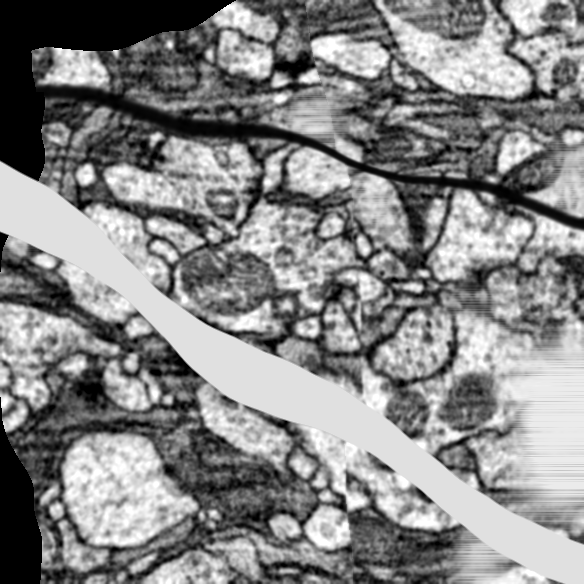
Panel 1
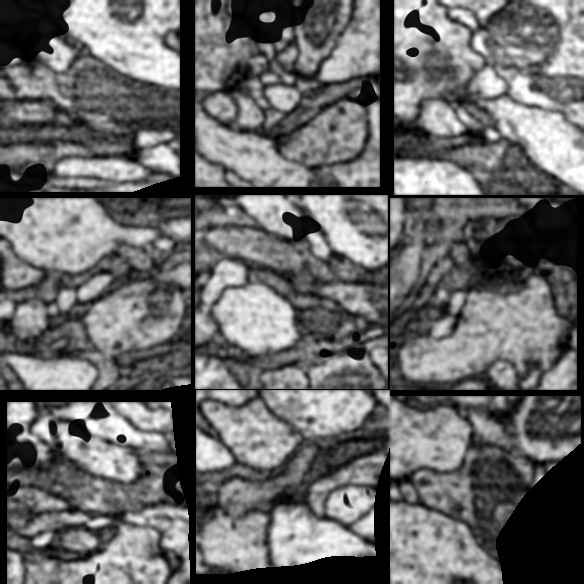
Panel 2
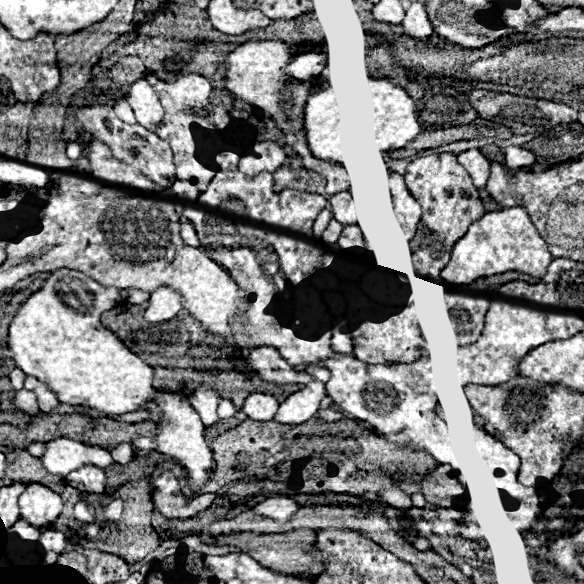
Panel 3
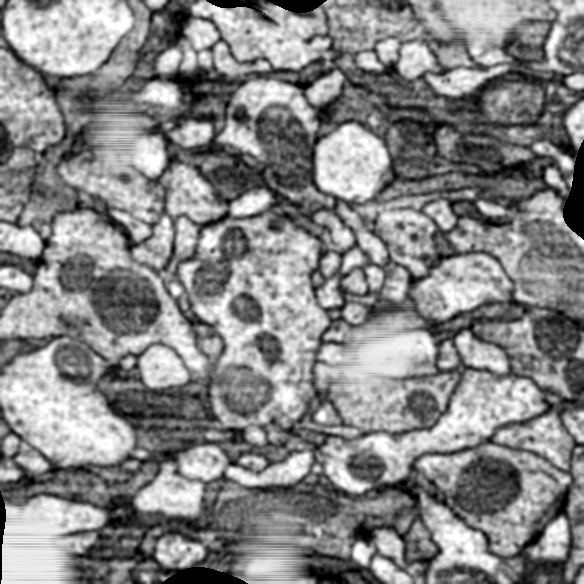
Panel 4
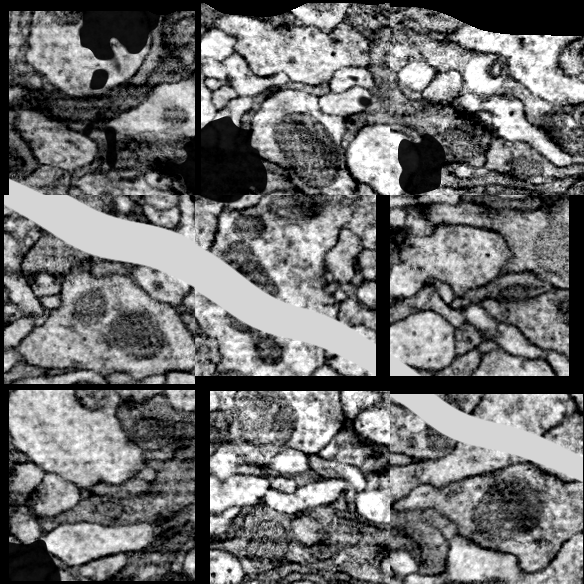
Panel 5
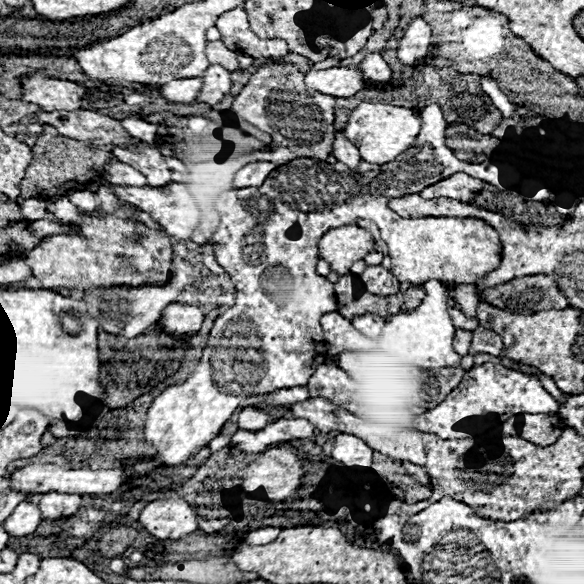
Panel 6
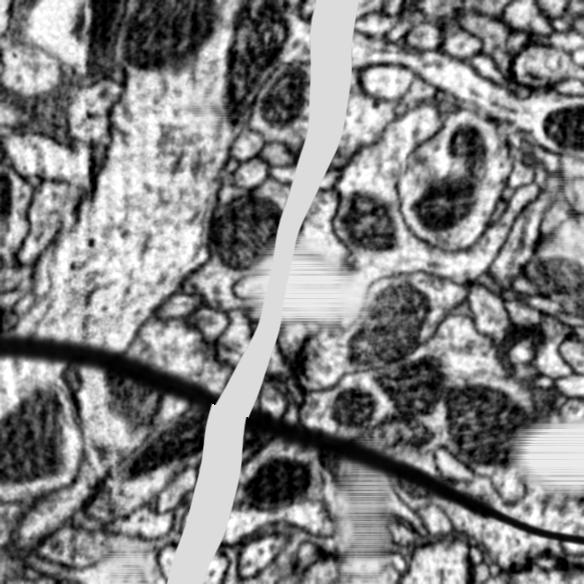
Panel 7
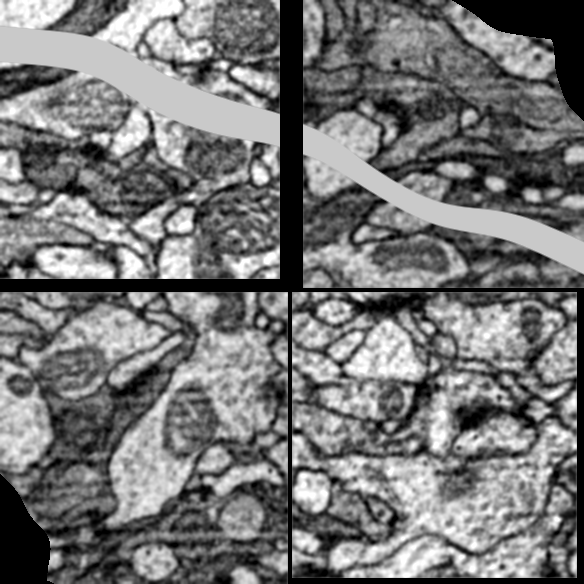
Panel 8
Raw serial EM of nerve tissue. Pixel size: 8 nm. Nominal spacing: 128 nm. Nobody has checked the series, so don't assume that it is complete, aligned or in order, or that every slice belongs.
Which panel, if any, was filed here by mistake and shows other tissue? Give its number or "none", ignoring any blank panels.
7

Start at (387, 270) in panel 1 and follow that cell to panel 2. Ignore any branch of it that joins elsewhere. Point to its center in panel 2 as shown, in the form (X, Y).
(287, 59)

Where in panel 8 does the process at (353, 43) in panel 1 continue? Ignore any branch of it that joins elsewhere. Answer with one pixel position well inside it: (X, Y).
(264, 81)

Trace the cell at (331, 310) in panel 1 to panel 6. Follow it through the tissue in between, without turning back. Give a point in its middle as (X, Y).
(339, 331)

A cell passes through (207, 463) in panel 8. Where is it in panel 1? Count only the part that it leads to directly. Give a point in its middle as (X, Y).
(286, 528)

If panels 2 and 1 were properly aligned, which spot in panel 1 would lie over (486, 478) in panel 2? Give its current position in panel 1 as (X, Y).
(555, 281)

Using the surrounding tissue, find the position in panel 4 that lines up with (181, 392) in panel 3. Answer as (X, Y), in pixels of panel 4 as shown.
(181, 455)

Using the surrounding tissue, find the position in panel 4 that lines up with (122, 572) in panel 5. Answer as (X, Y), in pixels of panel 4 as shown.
(91, 545)

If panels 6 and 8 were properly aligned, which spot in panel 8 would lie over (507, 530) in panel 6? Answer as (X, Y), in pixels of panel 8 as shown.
(494, 546)

